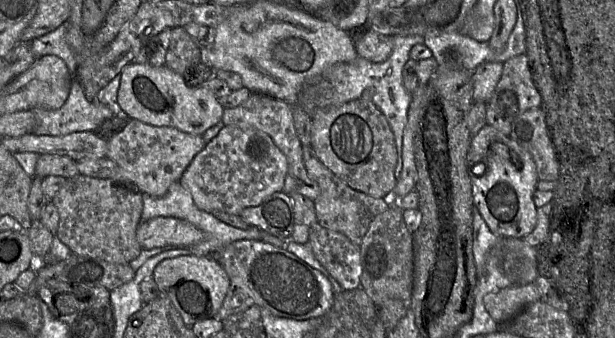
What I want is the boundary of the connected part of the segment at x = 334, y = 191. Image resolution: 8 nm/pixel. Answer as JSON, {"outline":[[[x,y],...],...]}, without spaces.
{"outline":[[[302,146],[302,152],[308,175],[320,187],[320,194],[314,201],[318,224],[344,234],[354,245],[360,246],[372,220],[385,212],[390,207],[391,201],[375,198],[351,188],[316,157],[310,146]]]}

